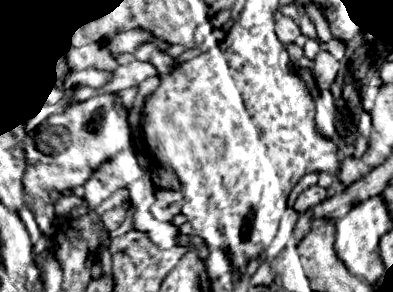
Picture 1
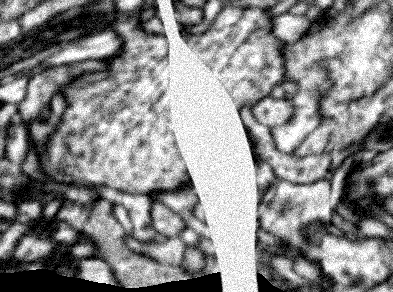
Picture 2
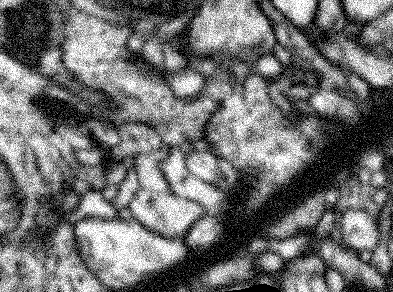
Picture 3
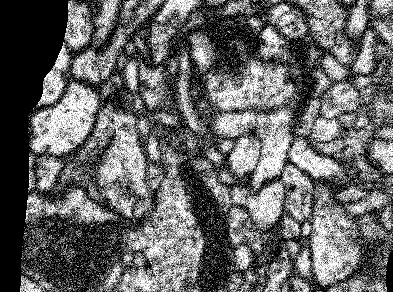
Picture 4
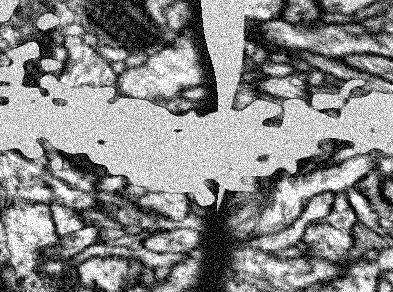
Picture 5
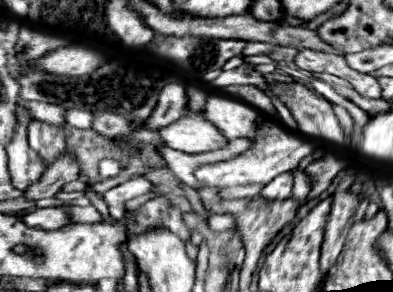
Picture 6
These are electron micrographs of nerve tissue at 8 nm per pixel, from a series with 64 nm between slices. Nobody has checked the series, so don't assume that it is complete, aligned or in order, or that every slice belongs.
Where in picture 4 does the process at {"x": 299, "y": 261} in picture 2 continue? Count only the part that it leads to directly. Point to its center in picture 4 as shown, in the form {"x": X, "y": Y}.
{"x": 354, "y": 192}

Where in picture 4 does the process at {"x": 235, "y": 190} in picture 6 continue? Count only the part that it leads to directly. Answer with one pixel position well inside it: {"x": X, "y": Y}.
{"x": 325, "y": 128}

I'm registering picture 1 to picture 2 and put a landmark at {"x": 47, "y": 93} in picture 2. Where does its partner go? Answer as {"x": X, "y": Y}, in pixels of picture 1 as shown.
{"x": 299, "y": 78}

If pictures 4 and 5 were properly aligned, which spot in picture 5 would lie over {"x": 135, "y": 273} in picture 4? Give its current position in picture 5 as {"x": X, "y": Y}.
{"x": 113, "y": 65}

